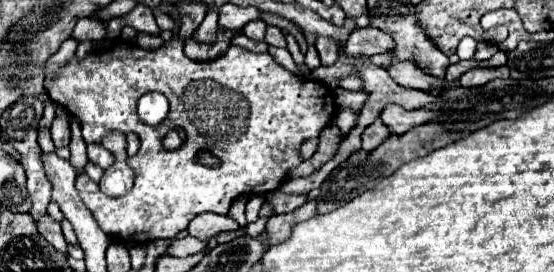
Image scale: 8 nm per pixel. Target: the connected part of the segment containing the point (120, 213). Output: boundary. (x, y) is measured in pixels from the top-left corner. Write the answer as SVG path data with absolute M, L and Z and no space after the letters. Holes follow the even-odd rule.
M172 38L170 42L164 42L164 44L162 44L160 48L156 48L156 50L144 50L144 48L138 48L138 46L134 46L134 44L124 44L124 42L110 42L110 44L106 44L104 48L98 48L98 50L94 50L94 52L90 52L86 58L76 58L76 56L70 58L68 64L64 66L64 72L58 72L58 76L56 76L54 80L46 80L46 92L48 92L48 96L50 96L56 104L60 104L62 108L66 108L68 114L72 114L72 116L76 116L76 118L80 120L80 124L82 124L82 136L84 136L86 144L100 142L102 136L104 136L108 130L120 130L120 132L124 132L124 134L134 132L134 134L140 136L140 142L142 142L142 144L140 144L138 154L128 158L128 166L130 166L130 168L134 170L134 174L136 174L134 188L132 188L128 194L118 196L118 198L110 198L110 196L106 196L104 192L100 192L100 190L94 192L94 194L88 194L88 192L82 192L82 194L80 194L80 198L82 198L82 202L86 204L86 208L94 214L98 226L100 226L110 238L116 238L116 240L120 238L120 240L124 240L124 242L150 242L150 240L158 240L158 238L176 238L176 234L182 232L182 230L186 230L188 224L190 224L190 220L196 218L196 216L202 214L202 212L216 212L216 214L228 216L228 210L230 210L230 206L232 206L234 200L238 200L238 198L242 198L242 196L268 194L268 192L278 190L280 184L286 180L288 172L290 172L292 168L296 168L296 166L302 162L302 156L300 156L300 146L302 146L302 142L308 140L308 138L320 136L322 128L326 128L326 126L334 120L336 102L334 102L332 90L330 90L326 84L322 84L322 82L312 82L312 80L308 80L308 78L304 78L304 76L290 74L290 72L284 70L278 62L274 62L274 58L272 58L268 52L266 52L266 54L254 54L254 52L250 52L250 50L246 50L246 48L240 48L240 46L234 46L234 44L232 44L222 56L218 56L218 58L214 58L214 60L206 60L206 62L196 62L196 60L186 58L184 52L182 52L182 48L184 48L184 42L182 42L180 38ZM146 92L160 92L160 94L164 94L164 96L168 98L168 102L170 102L170 112L168 112L166 120L160 122L158 126L146 126L146 124L138 118L136 104L138 104L138 98L140 98L142 94L146 94ZM170 130L178 130L180 136L184 138L182 146L176 148L176 150L166 150L166 148L162 146L162 140L164 140L164 136L166 136ZM202 152L210 152L212 156L216 156L216 158L220 160L220 166L214 166L214 168L202 166L202 164L198 162L198 156L200 156Z

